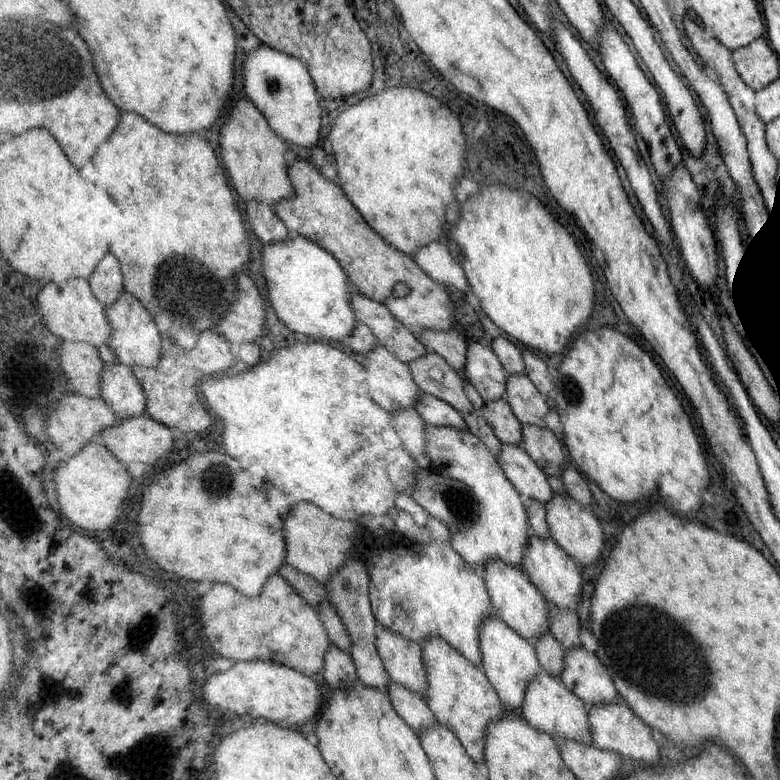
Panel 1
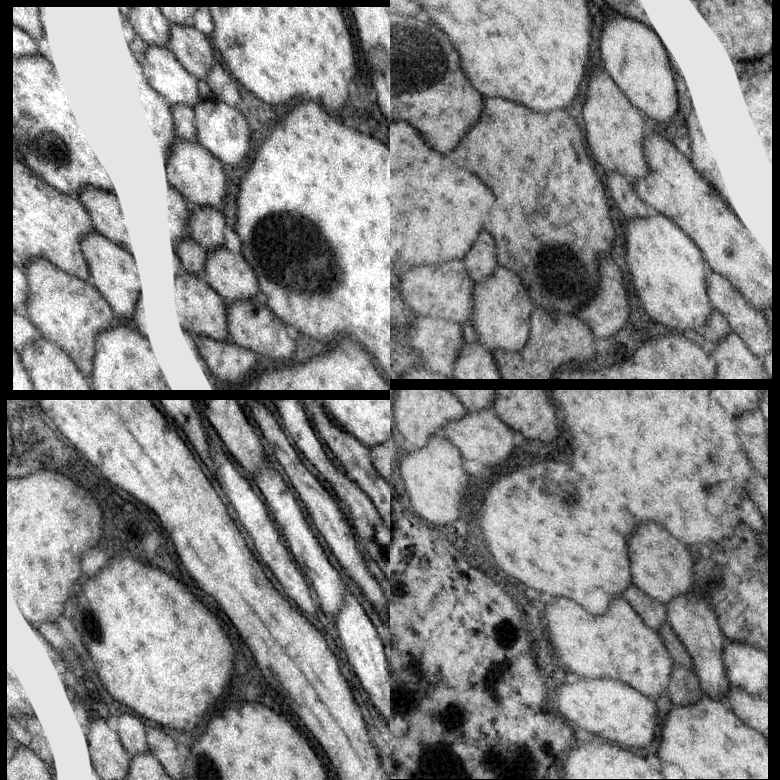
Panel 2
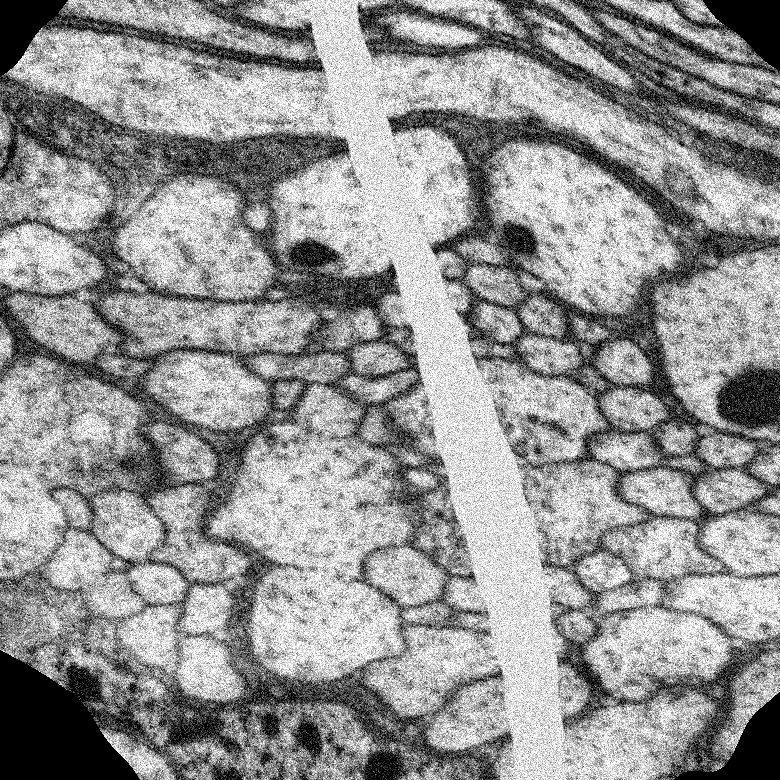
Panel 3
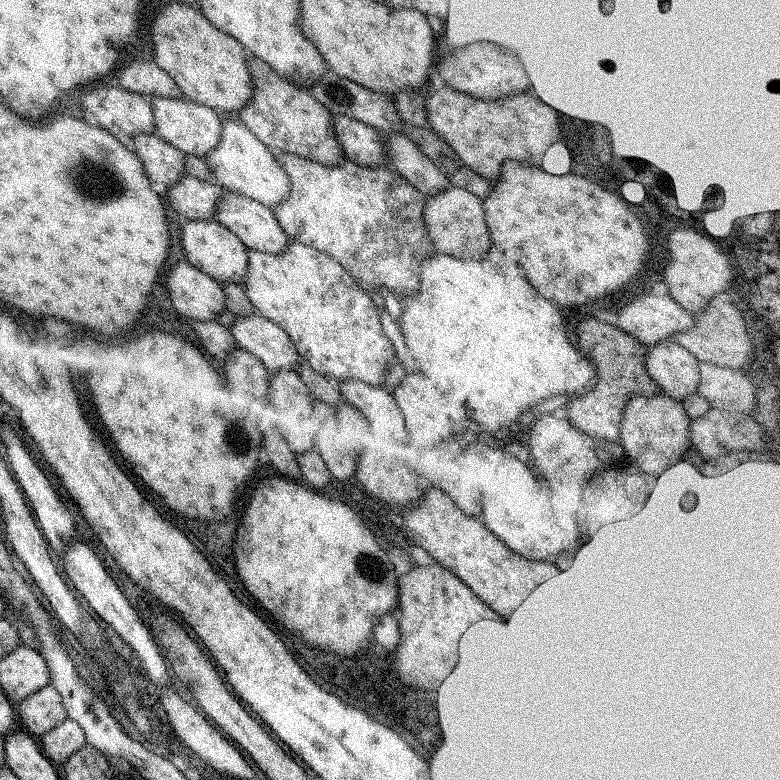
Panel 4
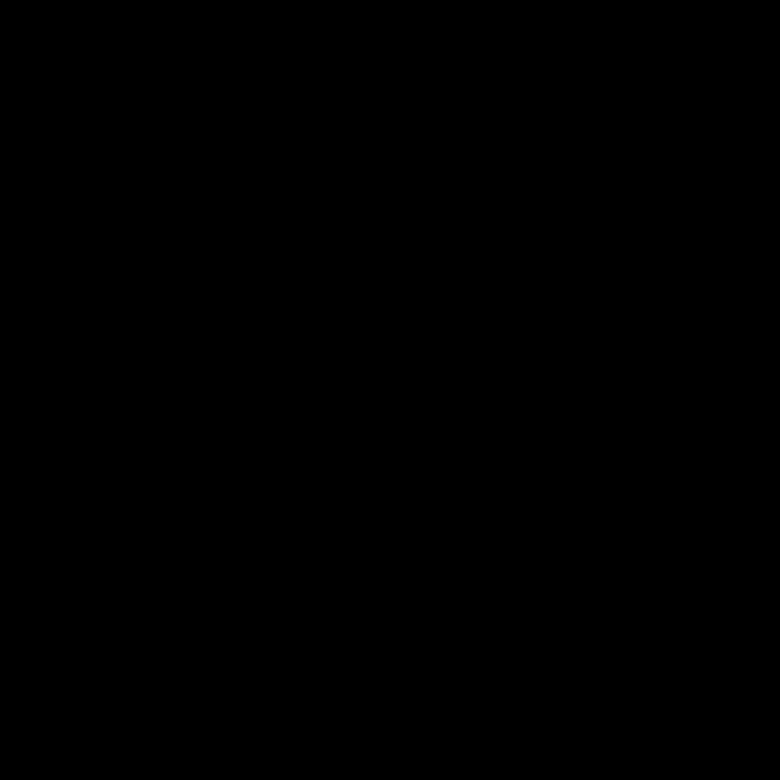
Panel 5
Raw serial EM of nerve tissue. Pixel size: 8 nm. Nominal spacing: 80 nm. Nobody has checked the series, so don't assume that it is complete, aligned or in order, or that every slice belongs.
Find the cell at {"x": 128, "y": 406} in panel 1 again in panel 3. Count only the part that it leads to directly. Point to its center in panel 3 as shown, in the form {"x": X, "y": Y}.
{"x": 154, "y": 582}

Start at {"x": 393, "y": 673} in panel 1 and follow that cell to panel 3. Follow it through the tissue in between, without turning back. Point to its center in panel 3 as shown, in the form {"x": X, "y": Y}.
{"x": 597, "y": 572}

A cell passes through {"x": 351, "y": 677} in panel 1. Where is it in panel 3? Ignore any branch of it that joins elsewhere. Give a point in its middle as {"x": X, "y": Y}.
{"x": 574, "y": 625}

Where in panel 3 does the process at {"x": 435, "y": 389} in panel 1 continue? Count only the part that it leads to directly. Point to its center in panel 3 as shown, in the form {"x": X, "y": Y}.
{"x": 374, "y": 358}

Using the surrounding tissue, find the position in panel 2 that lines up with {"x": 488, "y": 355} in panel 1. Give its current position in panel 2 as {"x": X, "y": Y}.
{"x": 115, "y": 741}

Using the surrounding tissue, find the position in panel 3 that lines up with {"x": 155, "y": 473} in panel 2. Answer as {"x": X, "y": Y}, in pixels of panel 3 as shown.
{"x": 254, "y": 107}

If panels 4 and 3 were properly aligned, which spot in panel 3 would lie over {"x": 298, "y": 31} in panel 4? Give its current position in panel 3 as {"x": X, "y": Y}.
{"x": 698, "y": 615}

